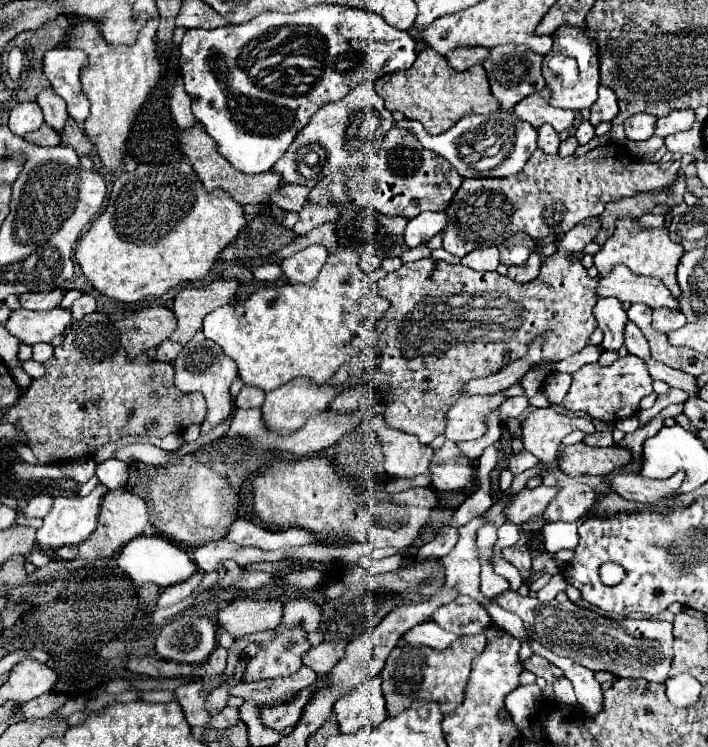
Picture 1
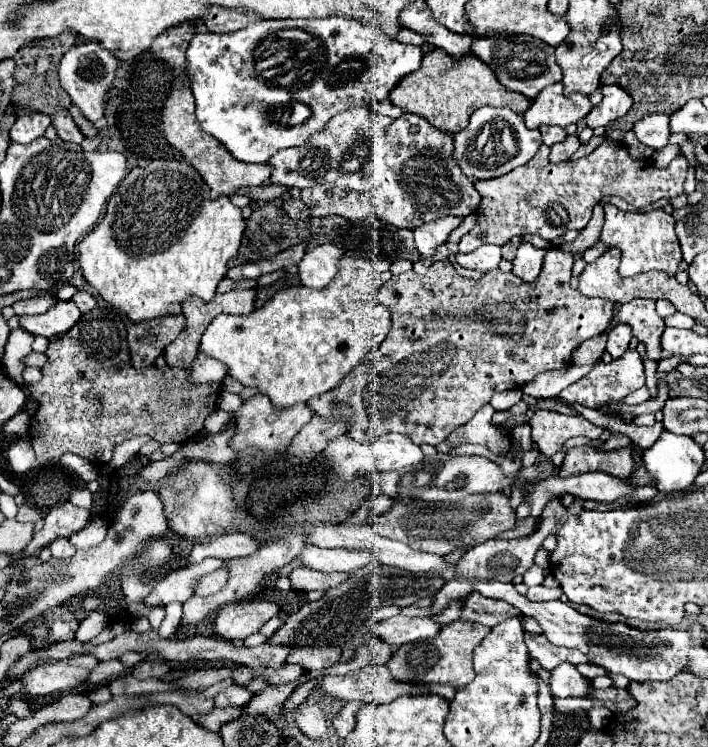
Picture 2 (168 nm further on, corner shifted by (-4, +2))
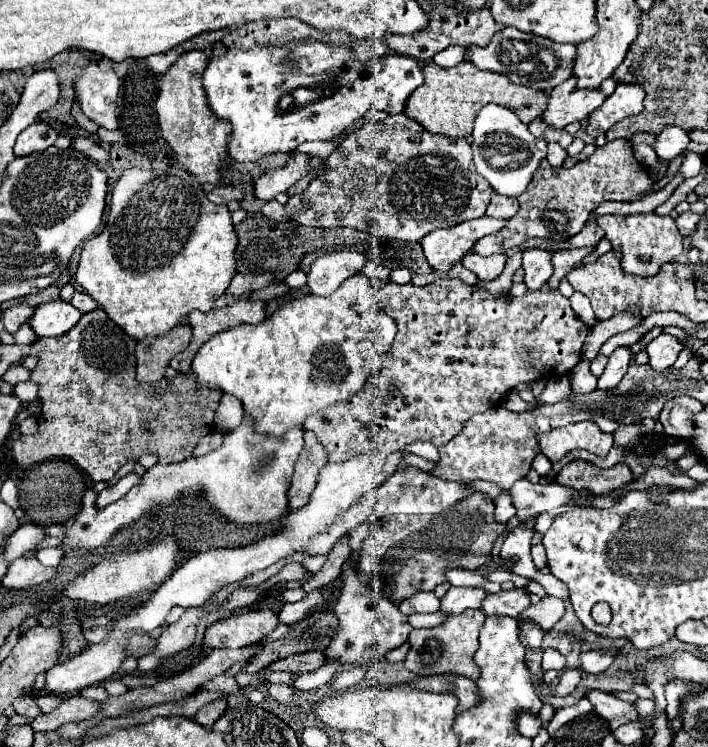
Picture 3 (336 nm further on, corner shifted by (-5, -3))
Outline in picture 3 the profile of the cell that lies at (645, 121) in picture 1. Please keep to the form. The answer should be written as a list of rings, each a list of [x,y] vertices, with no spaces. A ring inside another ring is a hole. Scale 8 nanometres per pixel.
[[[666,125],[658,135],[656,135],[656,141],[654,141],[654,151],[658,153],[660,159],[674,159],[678,157],[682,151],[686,151],[690,143],[690,137],[684,129],[680,127],[672,127],[672,125]]]

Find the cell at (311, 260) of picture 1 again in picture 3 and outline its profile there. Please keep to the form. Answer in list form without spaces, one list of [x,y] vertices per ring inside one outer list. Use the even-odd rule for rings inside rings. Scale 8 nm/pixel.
[[[334,251],[318,257],[308,271],[310,294],[330,295],[342,281],[356,275],[366,263],[366,257],[356,251]]]

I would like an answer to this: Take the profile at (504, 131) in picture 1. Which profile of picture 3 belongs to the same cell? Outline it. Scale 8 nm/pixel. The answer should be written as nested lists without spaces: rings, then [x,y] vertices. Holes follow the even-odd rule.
[[[488,103],[480,109],[474,119],[474,131],[470,139],[476,171],[500,195],[520,195],[532,179],[532,173],[538,169],[540,161],[546,157],[546,141],[534,137],[526,123],[522,123],[510,109],[496,103]]]

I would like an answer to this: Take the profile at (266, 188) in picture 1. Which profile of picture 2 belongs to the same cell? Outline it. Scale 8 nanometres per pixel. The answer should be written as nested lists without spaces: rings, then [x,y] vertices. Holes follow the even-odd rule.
[[[187,76],[183,80],[177,80],[173,88],[169,90],[169,96],[161,110],[161,128],[163,128],[163,136],[167,138],[167,142],[173,148],[177,148],[183,154],[183,158],[201,174],[205,184],[211,188],[213,198],[223,196],[223,194],[229,196],[237,188],[261,186],[269,180],[269,174],[271,174],[269,164],[245,164],[245,162],[235,160],[231,152],[223,148],[223,144],[219,144],[213,136],[207,136],[203,128],[199,128],[199,122],[195,116],[195,98],[191,94]]]

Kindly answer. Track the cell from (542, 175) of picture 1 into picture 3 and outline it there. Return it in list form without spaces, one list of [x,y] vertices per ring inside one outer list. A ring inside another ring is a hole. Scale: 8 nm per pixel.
[[[626,139],[610,141],[602,147],[596,147],[594,155],[586,161],[576,163],[574,167],[552,167],[548,159],[540,163],[526,191],[516,197],[520,209],[506,221],[506,225],[482,239],[472,247],[478,255],[506,253],[514,247],[520,247],[524,241],[534,237],[564,241],[584,229],[588,213],[596,209],[602,201],[640,201],[644,199],[656,181],[650,177],[650,171],[640,165],[632,153],[632,147]]]

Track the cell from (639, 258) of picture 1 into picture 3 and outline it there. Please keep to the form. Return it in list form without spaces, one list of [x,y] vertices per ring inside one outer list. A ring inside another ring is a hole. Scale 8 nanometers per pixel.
[[[640,213],[640,215],[600,215],[598,217],[600,229],[604,229],[604,237],[612,243],[616,251],[622,253],[622,271],[626,275],[638,277],[652,277],[660,271],[664,263],[676,261],[684,253],[684,237],[680,235],[676,221],[670,215],[658,217],[654,213]],[[648,257],[650,263],[644,265],[640,259]]]

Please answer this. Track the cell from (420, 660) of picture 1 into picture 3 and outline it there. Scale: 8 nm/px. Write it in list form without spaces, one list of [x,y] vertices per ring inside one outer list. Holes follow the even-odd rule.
[[[466,609],[460,615],[450,615],[442,625],[432,629],[414,629],[410,633],[410,651],[406,653],[404,667],[410,673],[418,675],[444,675],[444,673],[456,673],[462,677],[468,677],[472,681],[478,679],[480,669],[472,661],[476,649],[478,649],[478,633],[484,625],[486,617],[478,609]]]

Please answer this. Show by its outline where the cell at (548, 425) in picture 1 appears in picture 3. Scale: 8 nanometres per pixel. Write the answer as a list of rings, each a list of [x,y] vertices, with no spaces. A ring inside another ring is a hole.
[[[580,421],[568,427],[554,429],[550,433],[540,433],[538,443],[540,451],[554,463],[574,449],[586,449],[600,457],[606,457],[614,439],[610,433],[602,433],[594,421]]]

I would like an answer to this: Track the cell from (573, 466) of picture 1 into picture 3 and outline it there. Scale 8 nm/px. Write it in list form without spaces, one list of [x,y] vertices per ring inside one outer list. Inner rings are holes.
[[[576,459],[562,467],[562,471],[556,475],[556,481],[568,487],[588,487],[596,495],[606,495],[612,489],[620,489],[632,483],[634,477],[626,463],[618,463],[610,469],[602,469],[590,461]]]

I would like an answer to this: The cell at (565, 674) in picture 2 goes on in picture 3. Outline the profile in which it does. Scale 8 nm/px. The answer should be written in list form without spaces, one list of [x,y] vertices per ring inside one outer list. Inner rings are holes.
[[[590,689],[584,693],[584,697],[592,703],[594,711],[598,715],[602,715],[610,729],[618,729],[620,725],[632,721],[632,719],[638,719],[638,713],[634,711],[634,707],[626,701],[620,701],[616,697],[612,697],[610,693],[604,693],[604,691],[596,691],[596,689]]]

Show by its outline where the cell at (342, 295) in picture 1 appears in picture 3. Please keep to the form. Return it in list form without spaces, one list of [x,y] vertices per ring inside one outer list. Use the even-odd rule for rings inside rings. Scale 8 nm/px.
[[[364,273],[348,277],[332,295],[318,297],[306,295],[284,303],[274,315],[266,317],[258,325],[236,325],[212,335],[196,353],[192,371],[198,377],[198,385],[216,387],[224,393],[236,395],[244,411],[254,417],[256,431],[266,435],[284,435],[288,427],[302,425],[312,413],[318,413],[326,405],[334,405],[352,397],[370,375],[378,373],[378,357],[382,357],[396,335],[396,323],[374,303],[374,287]]]

